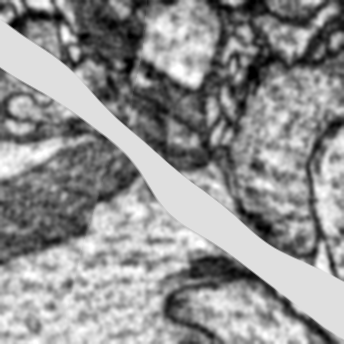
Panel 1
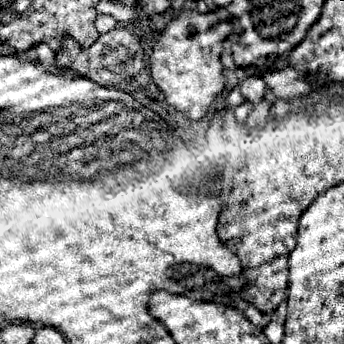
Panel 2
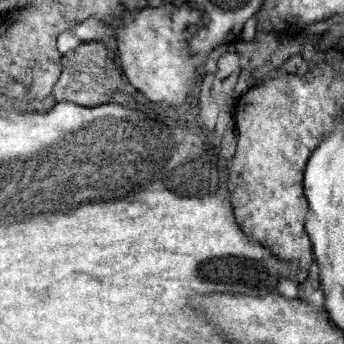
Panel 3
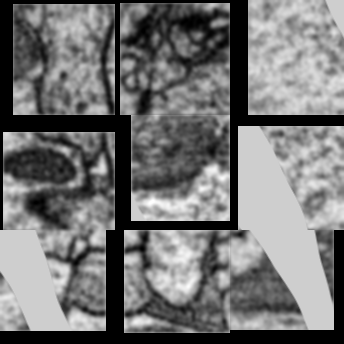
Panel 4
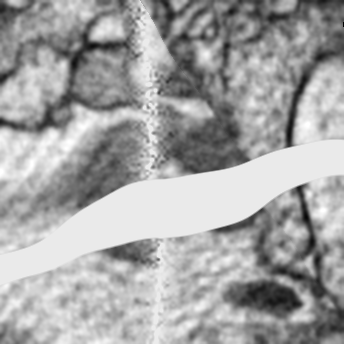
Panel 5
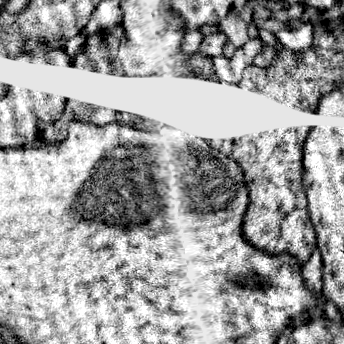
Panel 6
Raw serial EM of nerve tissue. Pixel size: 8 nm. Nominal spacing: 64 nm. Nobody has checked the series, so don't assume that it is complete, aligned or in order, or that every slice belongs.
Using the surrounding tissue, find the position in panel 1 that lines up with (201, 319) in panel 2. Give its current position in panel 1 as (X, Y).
(233, 304)

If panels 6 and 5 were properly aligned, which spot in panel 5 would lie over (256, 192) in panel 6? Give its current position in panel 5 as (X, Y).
(246, 142)

